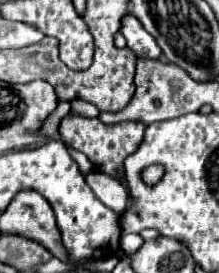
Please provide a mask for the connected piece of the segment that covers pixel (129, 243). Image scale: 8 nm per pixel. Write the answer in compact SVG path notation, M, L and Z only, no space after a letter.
M127 233L127 235L121 237L121 249L123 249L125 253L133 253L133 251L139 249L139 245L141 245L143 241L145 241L145 239L143 239L139 233Z

